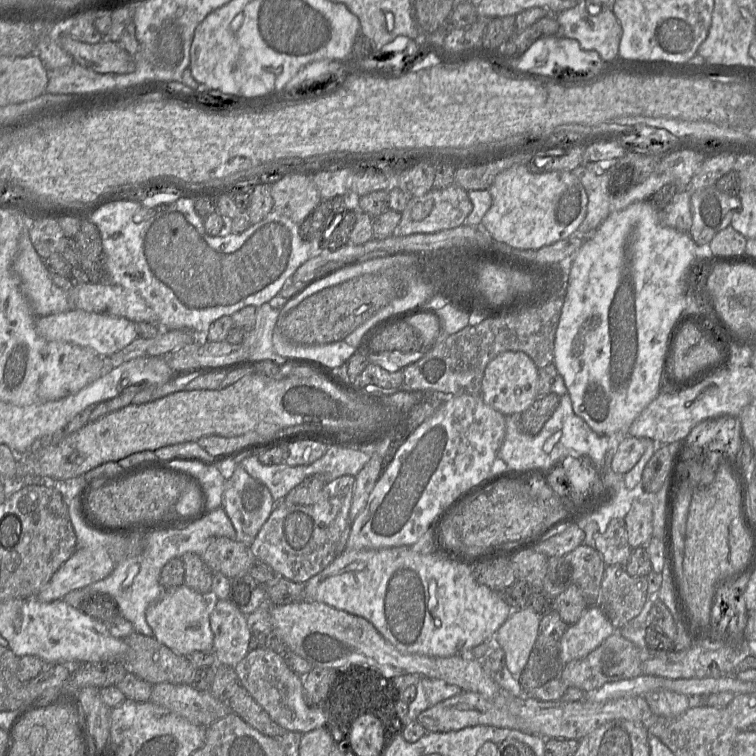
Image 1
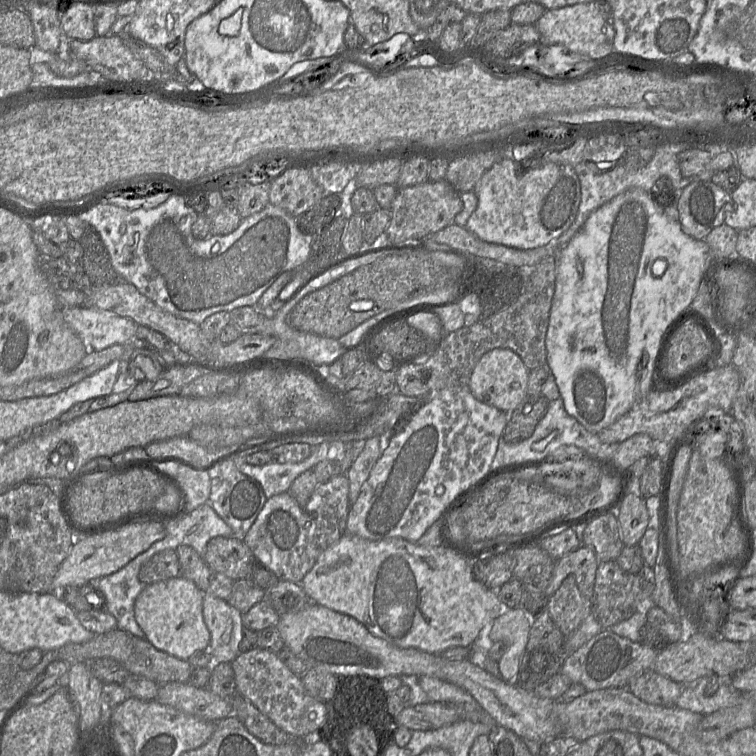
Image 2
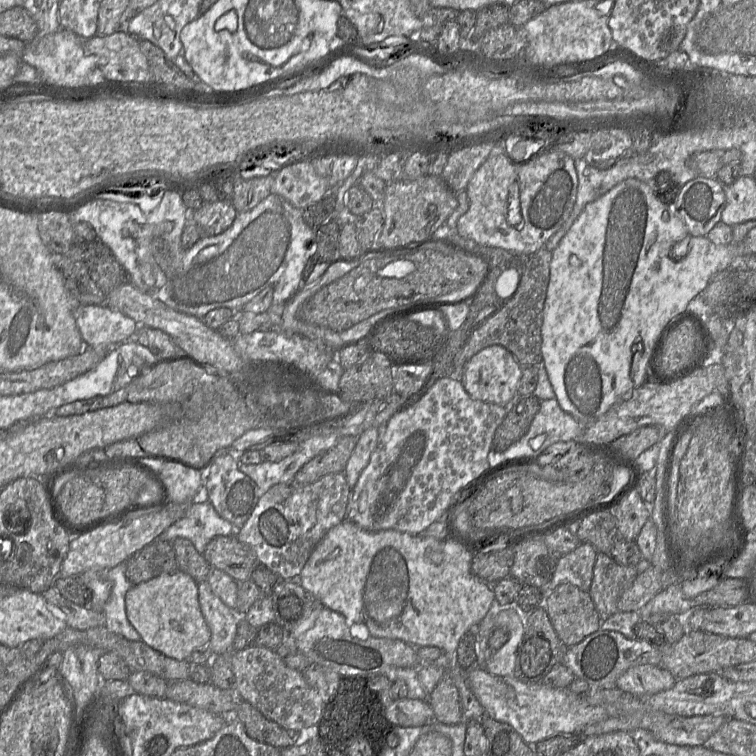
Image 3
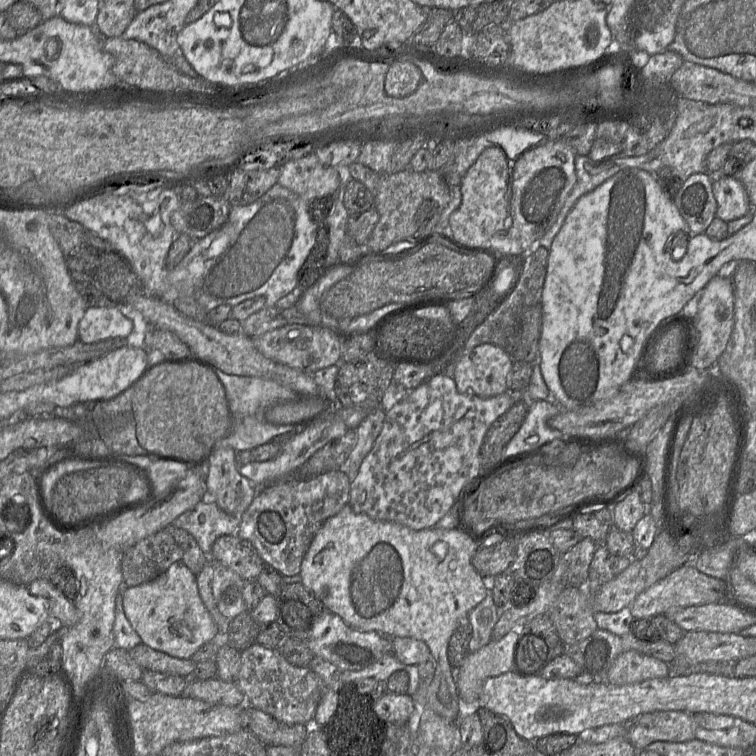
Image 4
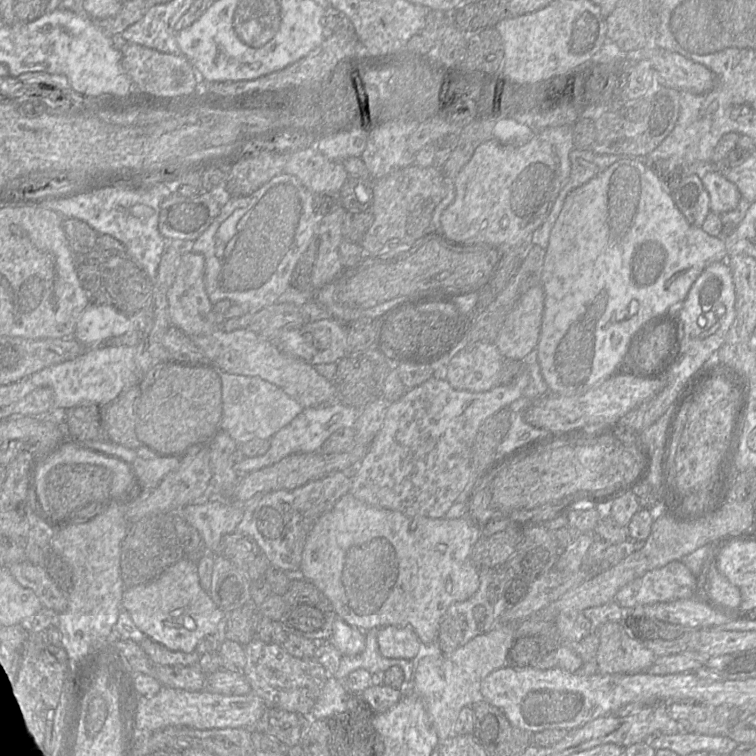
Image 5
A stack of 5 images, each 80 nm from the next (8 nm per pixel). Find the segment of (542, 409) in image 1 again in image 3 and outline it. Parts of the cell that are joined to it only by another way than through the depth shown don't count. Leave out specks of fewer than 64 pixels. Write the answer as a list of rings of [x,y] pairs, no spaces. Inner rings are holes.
[[[534,395],[521,397],[508,411],[497,427],[493,438],[493,450],[504,452],[509,446],[521,439],[540,409],[540,400]]]

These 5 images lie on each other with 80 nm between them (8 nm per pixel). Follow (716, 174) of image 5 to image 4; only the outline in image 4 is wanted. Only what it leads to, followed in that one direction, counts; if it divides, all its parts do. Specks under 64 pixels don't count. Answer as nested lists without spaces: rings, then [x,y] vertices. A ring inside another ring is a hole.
[[[714,176],[712,189],[717,202],[716,217],[724,222],[741,218],[749,211],[748,194],[737,177]]]

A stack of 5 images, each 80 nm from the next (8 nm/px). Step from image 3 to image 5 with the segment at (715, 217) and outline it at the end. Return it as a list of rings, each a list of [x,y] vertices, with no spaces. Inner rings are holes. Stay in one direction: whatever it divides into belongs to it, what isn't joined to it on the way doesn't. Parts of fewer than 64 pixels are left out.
[[[691,174],[684,177],[672,198],[688,223],[701,228],[710,212],[710,197],[700,176]]]

